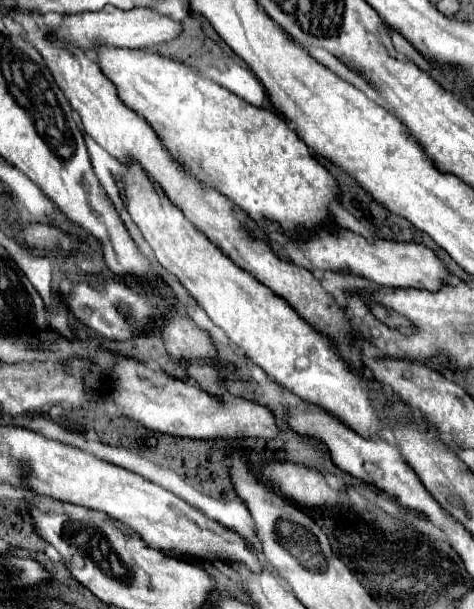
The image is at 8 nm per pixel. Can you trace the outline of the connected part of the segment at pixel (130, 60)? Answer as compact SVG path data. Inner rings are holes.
M101 46L99 50L97 50L97 54L99 54L99 66L101 66L101 70L103 70L103 74L117 86L117 92L119 92L119 98L129 106L129 108L133 108L137 114L141 114L141 116L145 116L147 118L147 122L157 130L157 134L159 134L159 138L163 140L163 144L167 146L167 150L175 156L175 160L177 162L183 162L183 166L185 166L185 170L191 174L191 176L197 176L195 174L195 170L197 168L201 168L203 172L205 172L205 180L201 180L203 182L203 186L207 186L207 188L215 188L215 190L219 190L221 194L225 194L227 198L231 198L239 208L243 208L255 222L263 222L263 218L271 218L271 220L275 220L275 222L279 222L281 224L281 228L285 230L285 232L289 232L289 236L293 236L295 234L295 226L317 226L317 224L335 224L329 220L329 214L327 214L327 206L329 206L329 200L333 200L335 196L337 196L337 182L335 182L335 178L311 156L311 152L309 152L309 148L305 146L305 142L303 140L299 140L299 136L287 126L287 122L281 118L281 116L277 116L275 112L271 112L271 110L265 110L265 108L257 108L257 106L251 106L249 102L245 102L243 98L239 98L237 94L233 94L233 92L229 92L227 88L223 88L223 86L219 86L219 84L215 84L213 80L207 80L207 78L201 78L199 74L195 74L193 70L189 70L187 66L183 66L183 64L179 64L179 62L175 62L175 60L169 60L169 58L165 58L165 56L161 56L161 54L157 54L157 52L145 52L145 50L129 50L129 48L111 48L111 46Z

